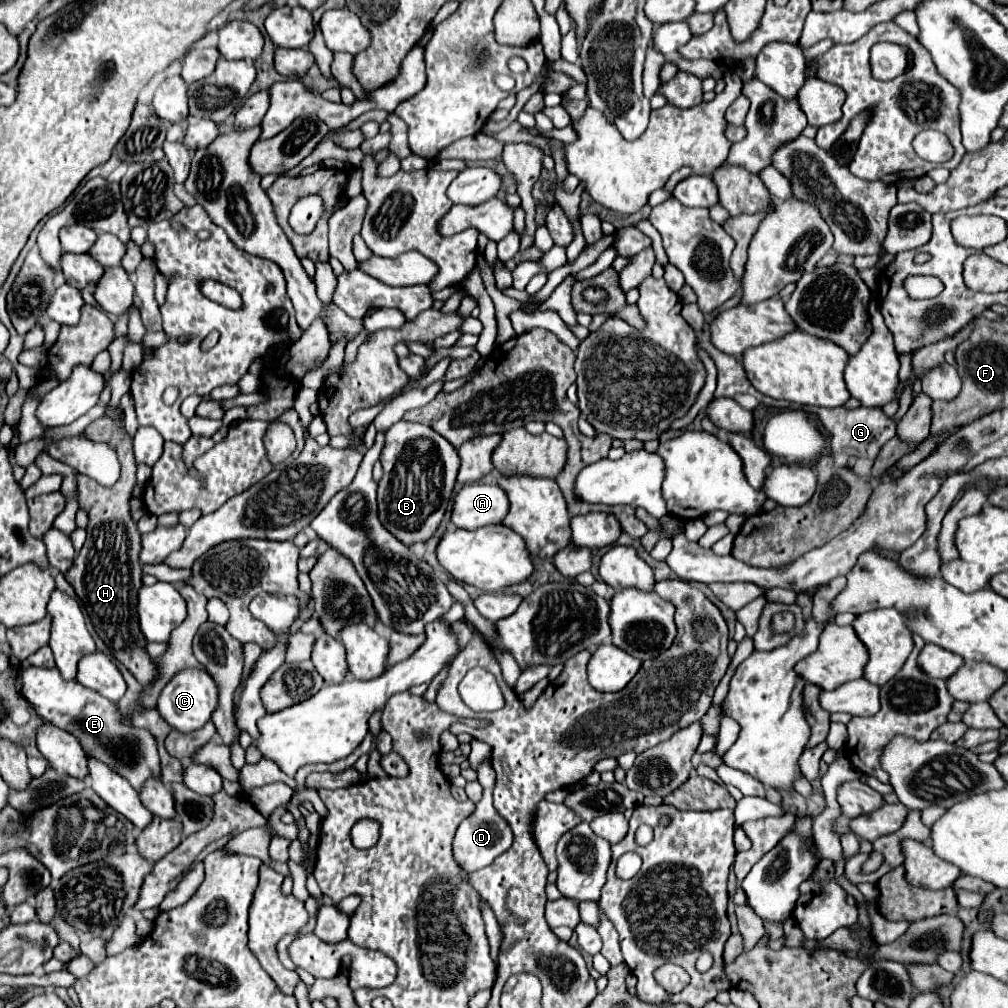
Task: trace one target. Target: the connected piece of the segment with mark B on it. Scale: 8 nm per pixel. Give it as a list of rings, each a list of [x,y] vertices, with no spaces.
[[[398,421],[384,433],[380,463],[384,467],[384,477],[378,483],[378,519],[406,545],[430,539],[454,491],[460,467],[456,449],[426,425]]]

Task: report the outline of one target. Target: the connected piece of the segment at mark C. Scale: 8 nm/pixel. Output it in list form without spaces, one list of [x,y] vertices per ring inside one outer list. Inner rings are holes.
[[[182,669],[160,691],[156,709],[170,727],[174,727],[182,733],[190,733],[190,731],[200,729],[210,719],[216,705],[218,705],[218,687],[214,683],[214,679],[202,669]]]

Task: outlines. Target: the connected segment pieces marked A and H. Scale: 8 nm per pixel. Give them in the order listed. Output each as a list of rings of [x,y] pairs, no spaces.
[[[493,470],[481,481],[460,487],[454,495],[452,523],[460,529],[478,529],[484,525],[502,523],[508,513],[508,497],[498,489],[498,472]]]
[[[107,416],[96,419],[86,433],[92,439],[100,439],[110,443],[122,463],[122,475],[114,487],[102,487],[94,483],[90,477],[78,475],[78,501],[80,507],[88,511],[88,539],[86,539],[86,553],[76,555],[76,569],[66,573],[66,581],[74,587],[76,595],[84,603],[90,621],[100,635],[100,639],[110,647],[112,655],[142,683],[150,685],[156,677],[154,659],[144,651],[146,639],[138,627],[138,613],[136,613],[136,597],[138,589],[142,587],[142,567],[140,567],[140,531],[130,517],[130,495],[136,483],[136,461],[132,453],[132,439],[126,431],[112,423]]]

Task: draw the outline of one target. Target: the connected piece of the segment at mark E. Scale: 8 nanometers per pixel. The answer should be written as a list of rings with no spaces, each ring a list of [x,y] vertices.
[[[32,665],[20,667],[18,693],[22,693],[22,697],[32,705],[32,709],[36,711],[36,715],[42,717],[42,721],[48,721],[68,733],[74,733],[84,751],[88,751],[92,757],[96,757],[98,761],[106,763],[116,773],[126,777],[136,791],[140,791],[146,779],[150,777],[160,779],[160,759],[156,739],[146,729],[124,725],[118,717],[120,711],[112,701],[104,699],[92,689],[86,689],[76,679],[74,681],[62,679],[58,669]]]

